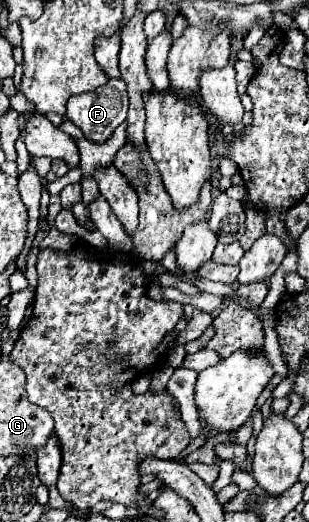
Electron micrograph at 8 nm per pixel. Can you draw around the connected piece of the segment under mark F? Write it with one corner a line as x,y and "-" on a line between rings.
110,79
102,89
76,95
66,105
68,119
82,129
86,139
96,143
108,141
114,129
124,123
126,113
128,95
122,79

